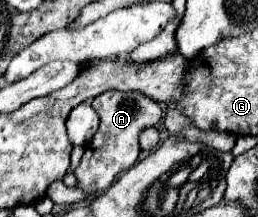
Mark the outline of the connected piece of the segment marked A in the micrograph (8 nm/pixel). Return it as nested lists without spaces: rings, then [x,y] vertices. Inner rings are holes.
[[[106,91],[92,101],[92,107],[100,117],[100,129],[92,139],[92,149],[84,151],[84,157],[74,175],[78,177],[80,189],[96,193],[108,189],[120,171],[126,171],[136,163],[140,155],[138,135],[142,129],[152,127],[160,121],[162,109],[154,99],[132,91]]]

